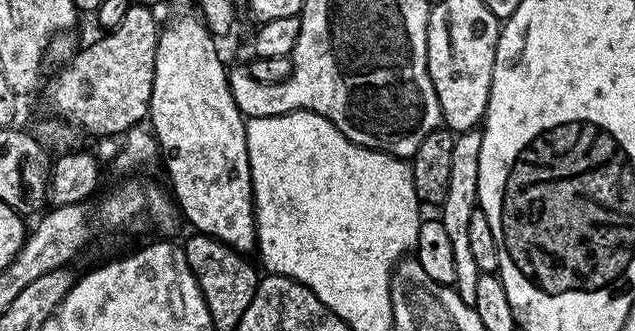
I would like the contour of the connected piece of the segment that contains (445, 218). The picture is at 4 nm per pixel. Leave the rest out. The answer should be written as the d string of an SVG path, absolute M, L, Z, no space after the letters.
M471 130L455 135L452 146L452 178L448 182L448 194L440 205L440 212L442 212L440 219L444 230L448 230L448 239L452 242L452 255L456 257L456 278L452 287L460 294L462 301L471 306L476 302L476 282L480 273L476 266L476 258L472 258L472 249L468 243L468 222L472 222L472 214L478 208L481 145L481 131Z

